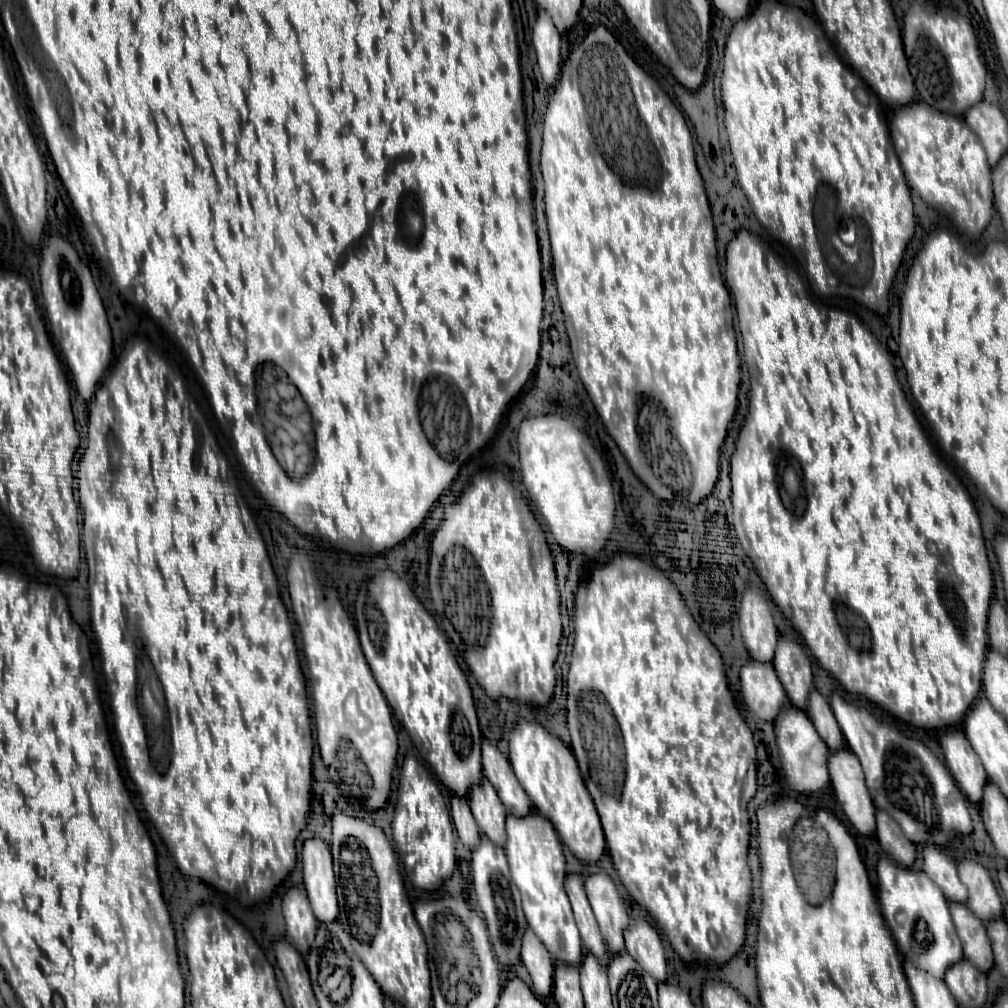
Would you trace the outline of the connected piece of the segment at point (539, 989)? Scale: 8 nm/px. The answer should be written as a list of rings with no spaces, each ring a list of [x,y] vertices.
[[[527,929],[523,935],[521,961],[531,975],[533,993],[537,997],[547,997],[553,987],[553,961],[549,957],[545,945],[535,937],[535,933],[531,929]]]

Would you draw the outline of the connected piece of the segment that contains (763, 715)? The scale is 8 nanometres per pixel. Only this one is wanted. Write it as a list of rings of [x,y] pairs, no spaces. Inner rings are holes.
[[[749,661],[741,667],[741,693],[747,709],[763,721],[773,723],[785,703],[783,685],[771,663]]]

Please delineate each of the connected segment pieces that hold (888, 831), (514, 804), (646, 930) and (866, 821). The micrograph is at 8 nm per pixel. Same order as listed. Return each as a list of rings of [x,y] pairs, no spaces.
[[[877,811],[877,839],[883,851],[899,865],[911,867],[915,861],[915,845],[905,839],[901,827],[885,813]]]
[[[483,741],[483,773],[495,787],[501,803],[509,813],[517,813],[517,817],[525,817],[531,813],[531,801],[523,787],[519,785],[507,757],[489,741]]]
[[[637,919],[625,931],[627,953],[657,981],[665,981],[665,953],[659,933],[645,921]]]
[[[841,749],[831,755],[829,773],[831,773],[835,797],[841,803],[849,823],[861,835],[873,835],[875,833],[875,805],[867,791],[859,759],[849,749]]]

